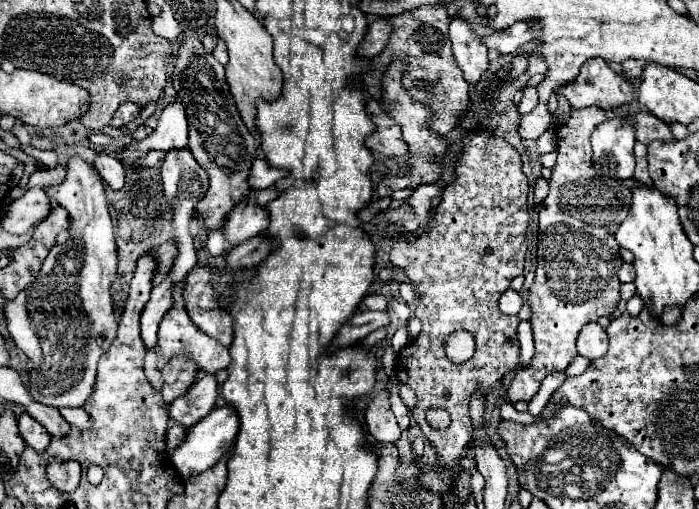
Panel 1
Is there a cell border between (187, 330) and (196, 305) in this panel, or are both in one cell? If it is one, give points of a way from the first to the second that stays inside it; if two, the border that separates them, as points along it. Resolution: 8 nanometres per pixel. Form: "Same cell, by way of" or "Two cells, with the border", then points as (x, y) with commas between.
Two cells, with the border (183, 293), (183, 302), (191, 321), (201, 331), (214, 337), (219, 343), (229, 348)

